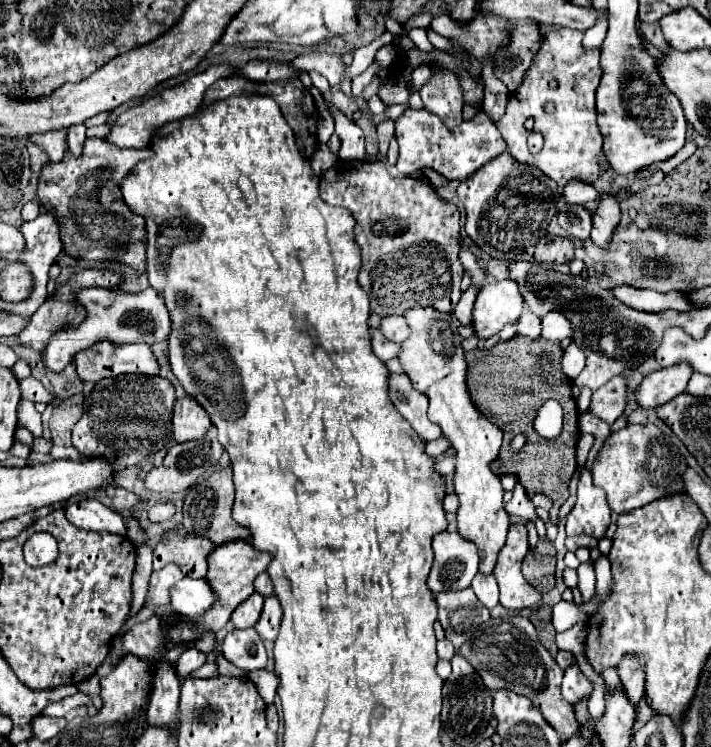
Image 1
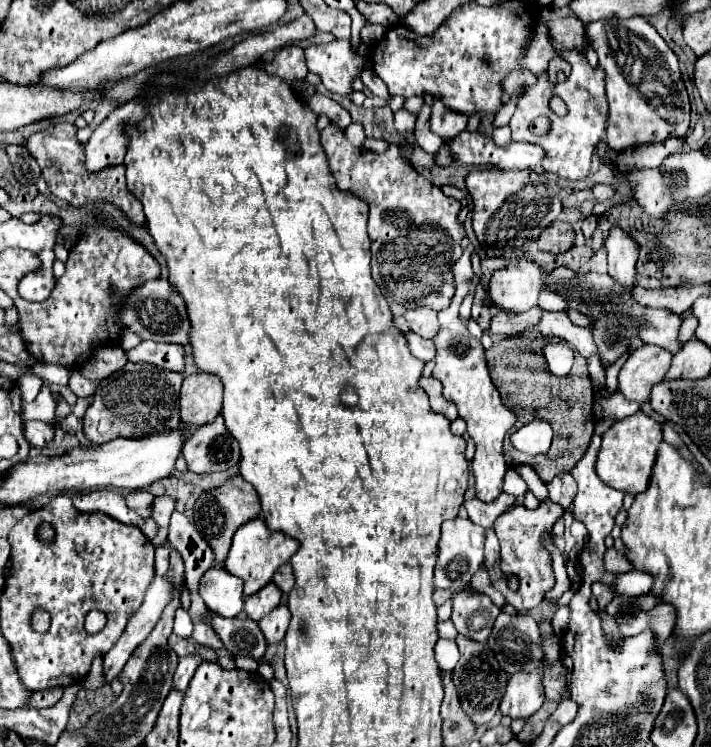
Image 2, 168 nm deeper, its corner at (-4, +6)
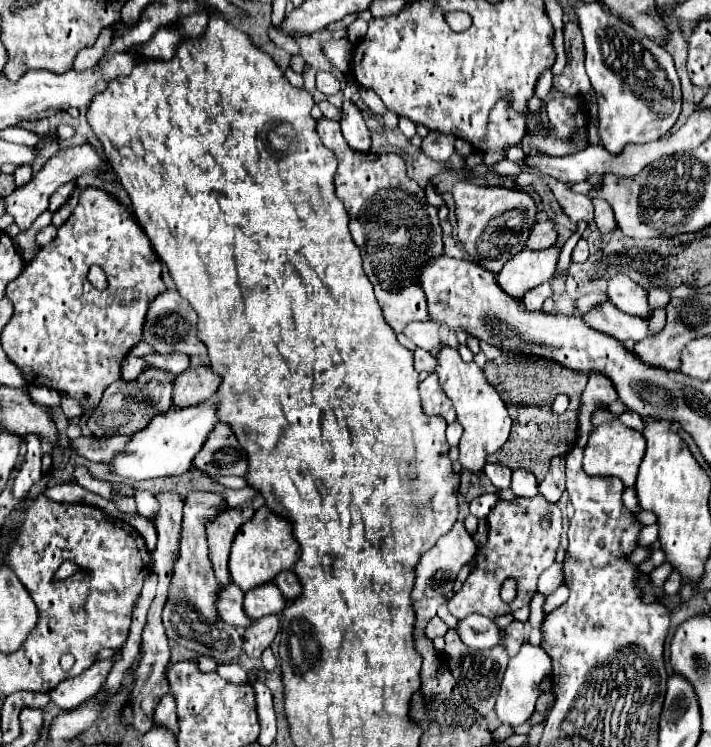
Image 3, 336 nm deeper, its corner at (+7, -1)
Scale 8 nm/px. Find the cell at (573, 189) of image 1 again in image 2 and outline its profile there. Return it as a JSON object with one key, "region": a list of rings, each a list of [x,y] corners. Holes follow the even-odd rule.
{"region":[[[594,185],[592,191],[594,191],[594,197],[598,201],[608,201],[608,199],[612,199],[616,195],[616,189],[612,185]]]}

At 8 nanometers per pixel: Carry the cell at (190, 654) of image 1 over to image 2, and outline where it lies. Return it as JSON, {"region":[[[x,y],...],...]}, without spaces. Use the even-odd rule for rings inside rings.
{"region":[[[186,655],[186,657],[180,657],[180,663],[178,663],[178,669],[174,673],[174,689],[176,691],[186,691],[188,689],[188,683],[196,671],[196,667],[202,663],[200,657],[196,655]]]}

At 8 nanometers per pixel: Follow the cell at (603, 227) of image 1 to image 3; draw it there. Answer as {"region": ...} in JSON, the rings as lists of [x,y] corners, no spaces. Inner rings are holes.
{"region":[[[613,274],[607,280],[607,296],[619,310],[633,316],[649,318],[647,290],[639,288],[639,284],[635,284],[629,276]]]}

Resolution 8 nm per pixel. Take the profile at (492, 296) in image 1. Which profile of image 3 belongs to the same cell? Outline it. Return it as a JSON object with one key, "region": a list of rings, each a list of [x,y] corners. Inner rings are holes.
{"region":[[[555,246],[539,252],[525,248],[519,254],[515,254],[495,274],[495,280],[505,294],[521,300],[525,292],[551,280],[557,266],[557,258],[559,258],[559,250]]]}

